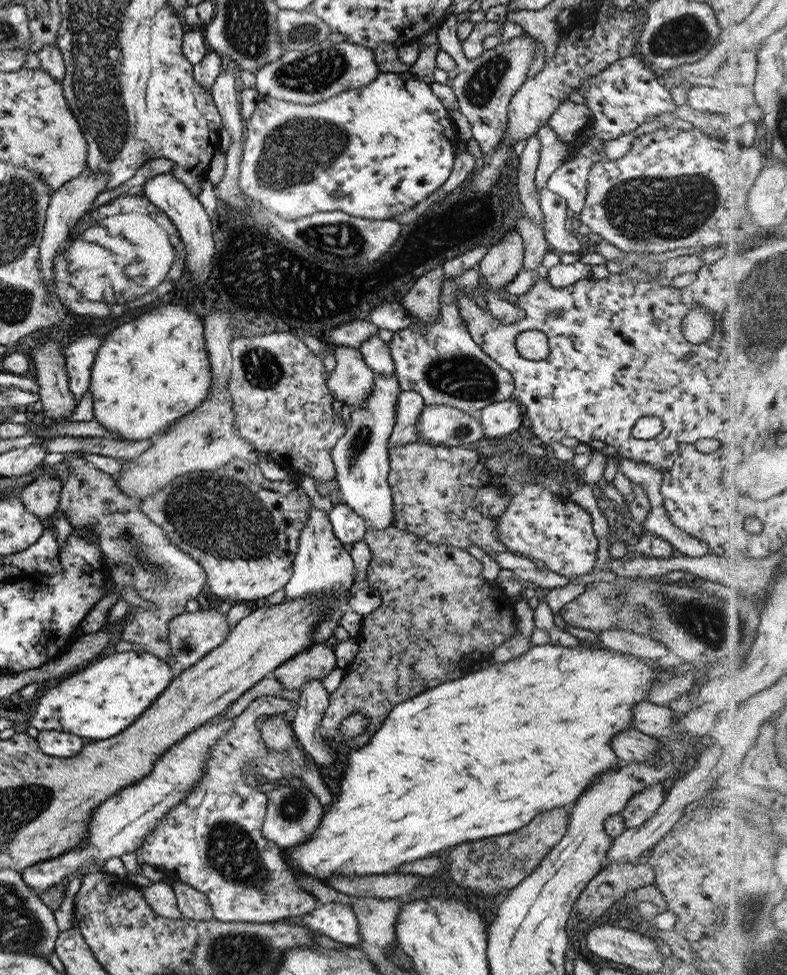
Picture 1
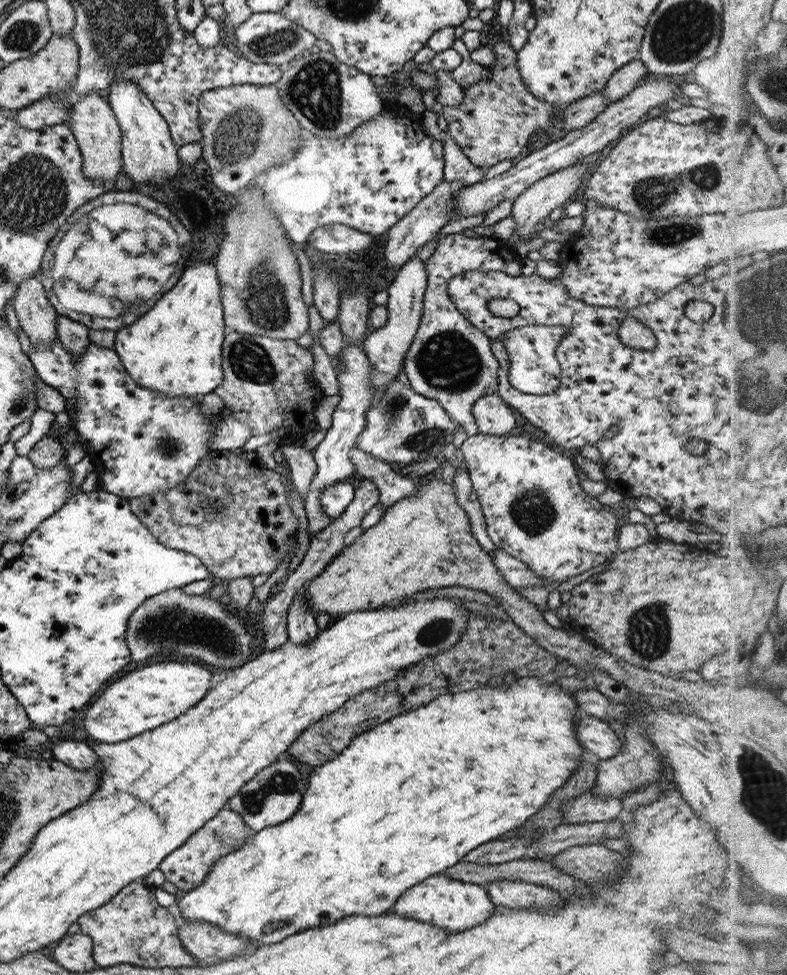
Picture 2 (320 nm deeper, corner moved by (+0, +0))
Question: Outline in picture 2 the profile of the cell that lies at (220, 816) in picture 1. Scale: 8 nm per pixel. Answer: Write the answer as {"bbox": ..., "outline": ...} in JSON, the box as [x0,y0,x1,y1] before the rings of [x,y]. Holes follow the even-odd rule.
{"bbox":[158,808,253,892],"outline":[[[221,808],[213,818],[207,820],[199,830],[191,834],[180,847],[163,858],[158,864],[158,869],[162,872],[165,882],[175,885],[179,892],[191,890],[203,880],[215,859],[236,851],[247,837],[251,837],[251,834],[253,831],[236,812]]]}

